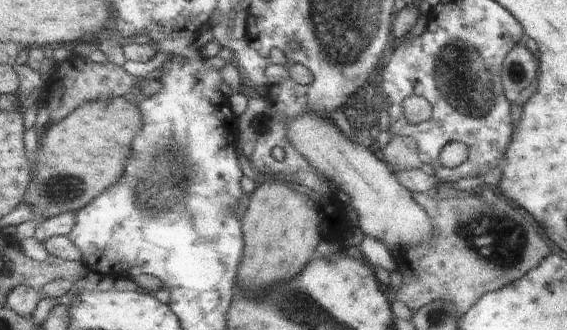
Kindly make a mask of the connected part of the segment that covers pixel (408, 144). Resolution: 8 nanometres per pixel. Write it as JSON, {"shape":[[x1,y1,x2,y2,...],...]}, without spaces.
{"shape":[[392,136,389,143,382,149,384,162,392,171,422,168,418,145,412,137]]}

